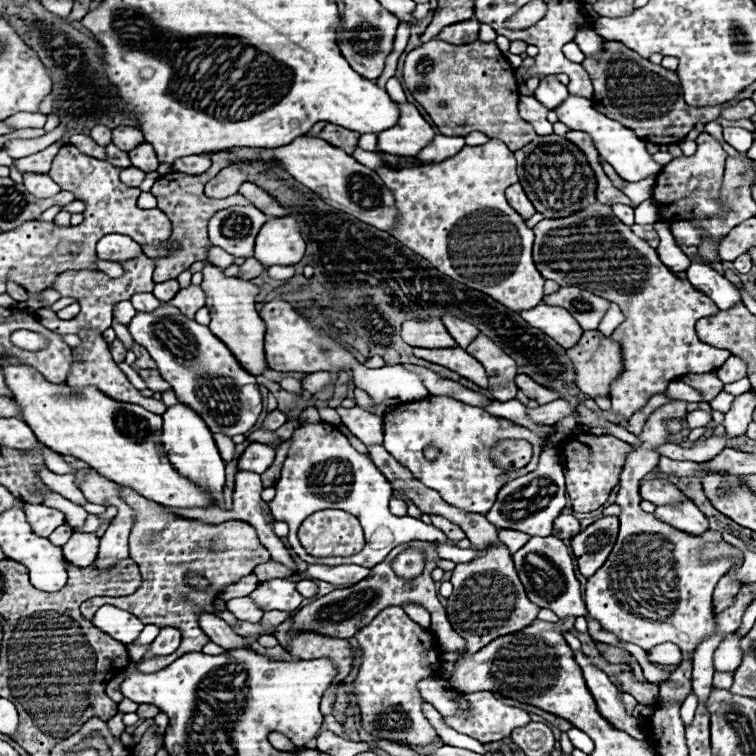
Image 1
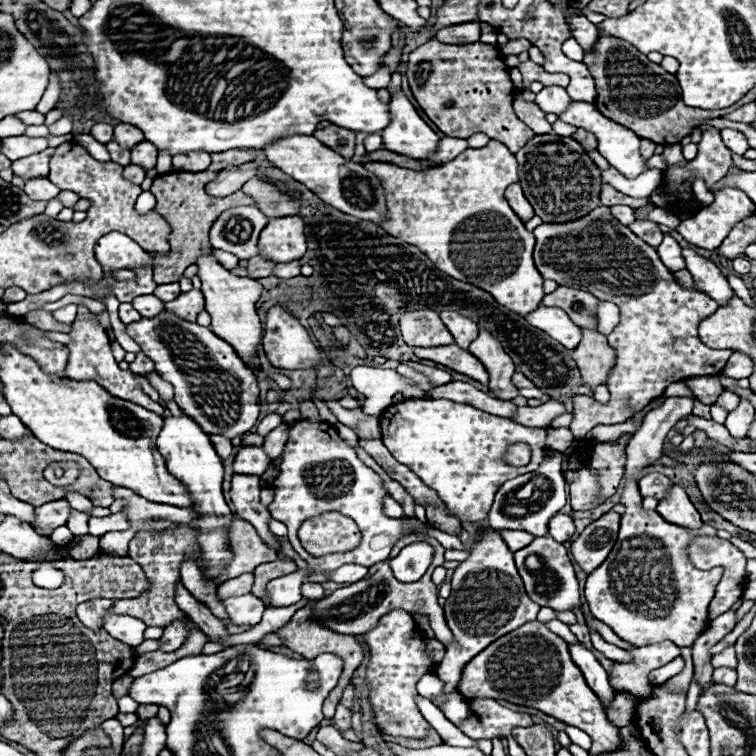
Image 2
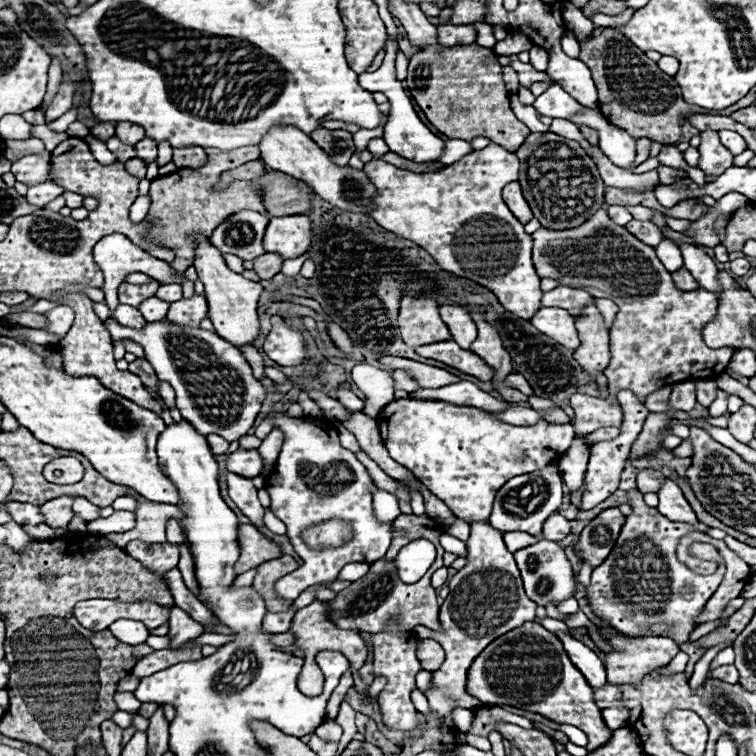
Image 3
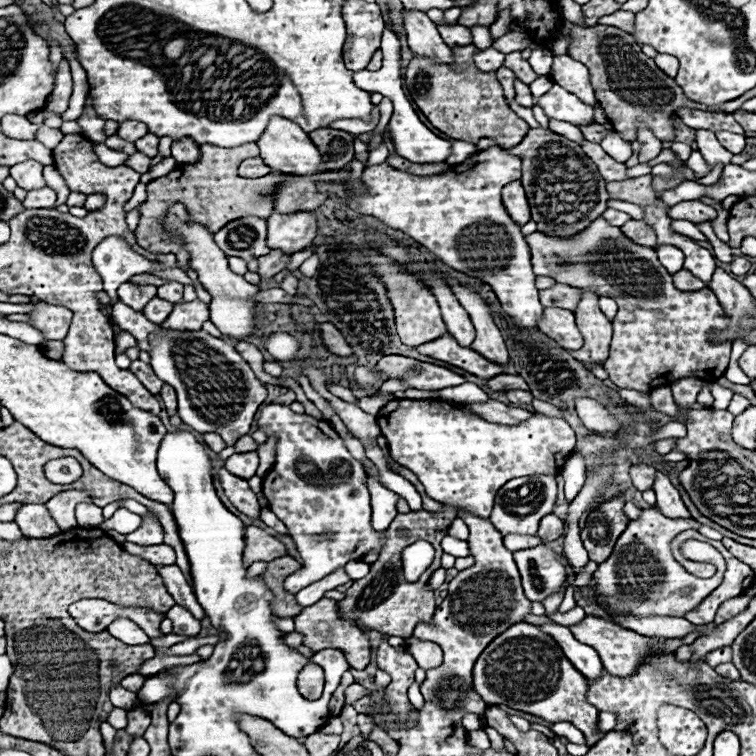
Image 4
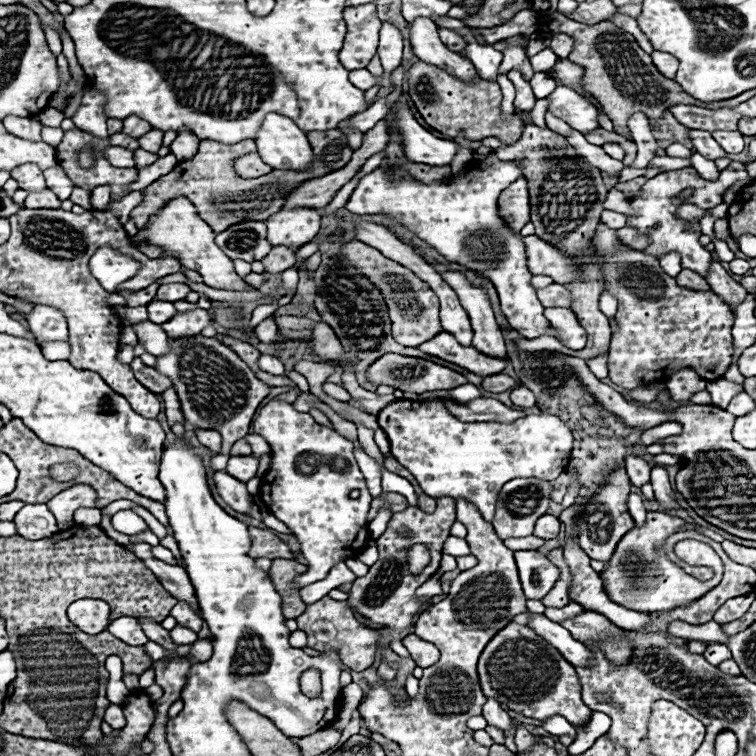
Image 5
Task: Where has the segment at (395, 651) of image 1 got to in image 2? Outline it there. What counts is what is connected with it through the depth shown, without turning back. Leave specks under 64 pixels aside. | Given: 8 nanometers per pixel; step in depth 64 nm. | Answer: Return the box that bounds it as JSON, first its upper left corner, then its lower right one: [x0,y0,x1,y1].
[364,610,434,740]

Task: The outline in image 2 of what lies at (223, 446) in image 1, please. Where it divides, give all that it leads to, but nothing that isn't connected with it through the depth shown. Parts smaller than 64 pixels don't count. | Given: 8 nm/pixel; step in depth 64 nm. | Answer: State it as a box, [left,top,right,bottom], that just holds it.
[210,436,232,458]

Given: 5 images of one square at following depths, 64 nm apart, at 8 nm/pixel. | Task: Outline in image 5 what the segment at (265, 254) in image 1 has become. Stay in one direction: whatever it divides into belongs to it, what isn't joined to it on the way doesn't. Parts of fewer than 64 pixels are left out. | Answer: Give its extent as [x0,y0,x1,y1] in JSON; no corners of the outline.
[266,208,320,248]

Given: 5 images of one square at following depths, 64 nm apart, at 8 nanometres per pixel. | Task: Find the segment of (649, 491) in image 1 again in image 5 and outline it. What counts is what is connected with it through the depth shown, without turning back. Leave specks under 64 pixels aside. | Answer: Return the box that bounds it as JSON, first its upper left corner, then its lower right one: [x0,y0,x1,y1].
[626,456,652,488]

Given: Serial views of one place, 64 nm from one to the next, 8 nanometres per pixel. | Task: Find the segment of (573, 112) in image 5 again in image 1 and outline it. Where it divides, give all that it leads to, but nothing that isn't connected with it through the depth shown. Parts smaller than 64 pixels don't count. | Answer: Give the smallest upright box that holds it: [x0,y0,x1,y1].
[536,76,568,110]

